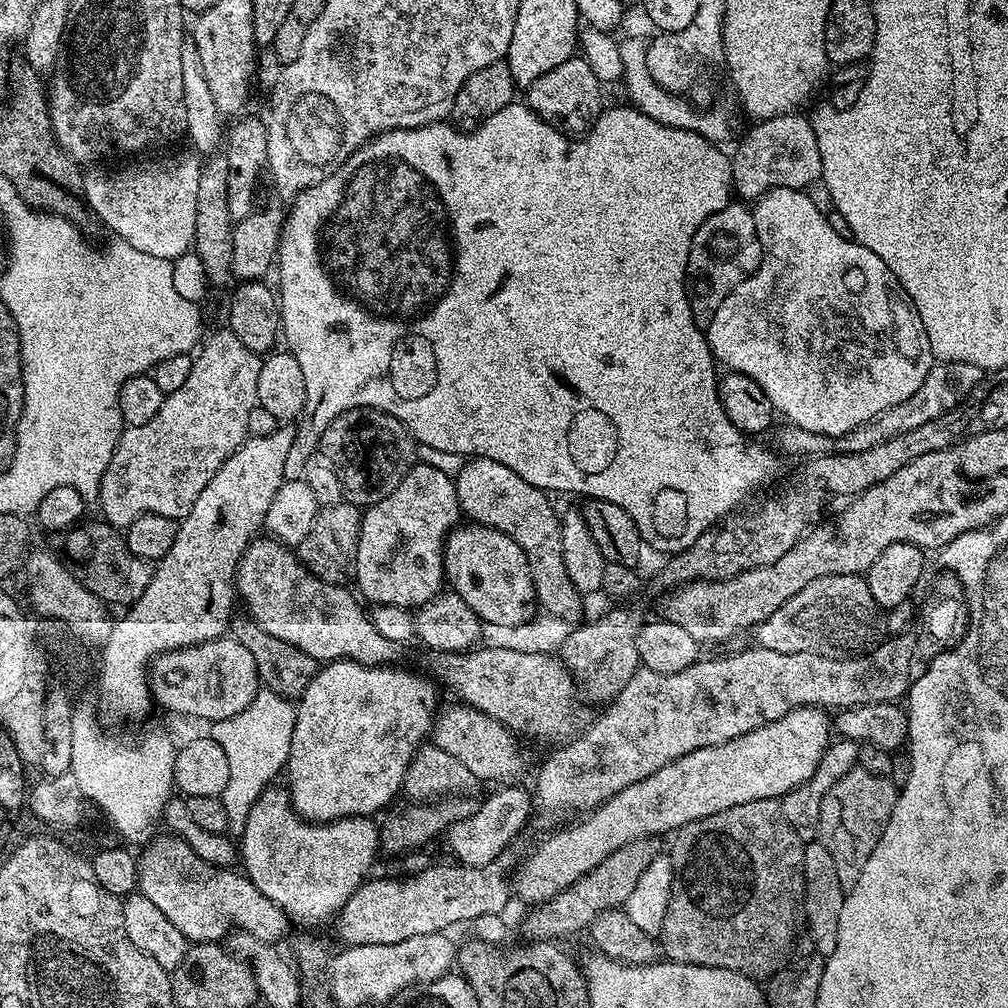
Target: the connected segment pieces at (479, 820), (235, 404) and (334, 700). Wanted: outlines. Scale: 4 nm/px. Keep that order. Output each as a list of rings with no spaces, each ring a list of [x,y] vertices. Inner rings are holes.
[[[504,786],[501,792],[488,796],[477,803],[474,814],[462,822],[458,822],[446,833],[448,848],[455,859],[471,868],[481,868],[498,858],[509,847],[508,843],[528,824],[528,792],[524,788]]]
[[[221,326],[217,332],[207,333],[206,339],[192,356],[190,378],[178,386],[178,390],[167,393],[162,410],[146,422],[146,426],[125,427],[120,434],[114,454],[102,474],[98,505],[105,521],[117,530],[123,530],[142,514],[166,514],[177,522],[194,510],[198,494],[206,490],[210,478],[218,474],[222,462],[230,458],[248,436],[250,410],[258,407],[258,370],[261,357],[246,350],[231,328]]]
[[[334,660],[325,663],[317,671],[316,676],[310,682],[310,686],[304,691],[302,699],[296,709],[296,725],[294,726],[294,738],[290,746],[290,754],[286,765],[286,787],[292,798],[292,805],[305,819],[313,822],[327,822],[330,820],[341,820],[349,816],[371,817],[372,812],[379,808],[387,809],[393,803],[396,795],[401,795],[404,786],[404,775],[412,760],[413,753],[421,747],[425,739],[426,731],[432,724],[432,713],[435,711],[436,692],[433,681],[427,675],[415,676],[412,672],[403,672],[400,666],[373,666],[371,664],[359,664],[353,660]]]

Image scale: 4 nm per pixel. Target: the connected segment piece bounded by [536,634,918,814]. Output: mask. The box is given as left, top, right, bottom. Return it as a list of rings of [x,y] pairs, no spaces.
[[[908,634],[893,635],[863,654],[845,656],[823,652],[778,654],[778,650],[751,647],[725,660],[697,659],[695,664],[678,674],[658,674],[641,666],[634,678],[630,678],[630,682],[626,682],[626,686],[622,686],[618,695],[603,709],[605,712],[577,740],[569,744],[561,743],[557,752],[545,758],[536,776],[536,790],[541,798],[556,812],[587,813],[593,808],[599,808],[614,794],[626,790],[626,786],[650,778],[650,774],[662,770],[662,766],[686,754],[694,754],[694,750],[718,746],[738,738],[758,726],[790,714],[790,710],[795,708],[821,706],[826,710],[843,710],[858,704],[899,701],[907,697],[908,689],[912,687],[918,672],[916,644]]]

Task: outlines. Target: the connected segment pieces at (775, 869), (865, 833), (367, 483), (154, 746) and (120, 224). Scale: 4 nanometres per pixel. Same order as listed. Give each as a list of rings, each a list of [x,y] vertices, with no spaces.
[[[759,800],[758,802],[742,802],[742,806],[730,806],[730,810],[722,810],[718,814],[710,814],[701,820],[685,824],[671,837],[672,852],[670,859],[674,870],[674,882],[670,902],[666,906],[666,918],[662,922],[662,930],[658,933],[658,943],[663,955],[673,964],[693,964],[694,966],[710,966],[722,970],[734,970],[743,976],[749,976],[757,982],[767,982],[775,972],[780,972],[789,963],[792,947],[796,944],[796,935],[801,935],[804,924],[804,845],[805,841],[786,822],[786,814],[782,814],[780,800]]]
[[[854,767],[842,782],[838,782],[822,798],[822,810],[818,814],[818,842],[830,850],[830,858],[834,858],[834,871],[838,873],[838,882],[844,889],[854,886],[862,874],[862,866],[866,866],[866,858],[874,850],[890,814],[894,810],[894,802],[898,788],[887,776],[870,774],[862,767]]]
[[[351,408],[326,426],[319,451],[334,462],[347,503],[367,506],[377,504],[398,486],[400,479],[417,463],[417,447],[412,433],[398,418],[377,408]]]
[[[79,713],[73,718],[70,774],[78,778],[80,795],[85,801],[111,814],[124,832],[141,835],[141,829],[161,819],[164,806],[173,795],[177,751],[177,745],[172,745],[171,738],[164,732],[146,733],[139,748],[132,740],[96,732],[91,714]]]
[[[148,158],[145,164],[136,164],[140,162],[132,162],[129,168],[120,168],[117,172],[112,172],[107,176],[104,172],[92,172],[83,177],[82,180],[82,196],[86,201],[87,207],[112,231],[113,237],[127,240],[130,246],[134,246],[138,250],[146,250],[146,254],[154,254],[154,258],[166,258],[167,260],[177,260],[183,252],[189,251],[193,247],[192,239],[194,238],[194,206],[198,202],[198,178],[202,167],[201,161],[196,160],[152,160],[156,158]]]

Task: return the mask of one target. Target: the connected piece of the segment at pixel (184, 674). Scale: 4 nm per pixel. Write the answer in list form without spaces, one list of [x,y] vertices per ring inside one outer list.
[[[221,638],[195,644],[189,648],[179,648],[173,652],[163,652],[151,661],[148,670],[148,686],[152,689],[152,699],[168,712],[177,712],[180,716],[193,716],[196,720],[215,722],[242,714],[250,702],[254,702],[257,692],[261,691],[260,675],[250,650],[234,638]]]

